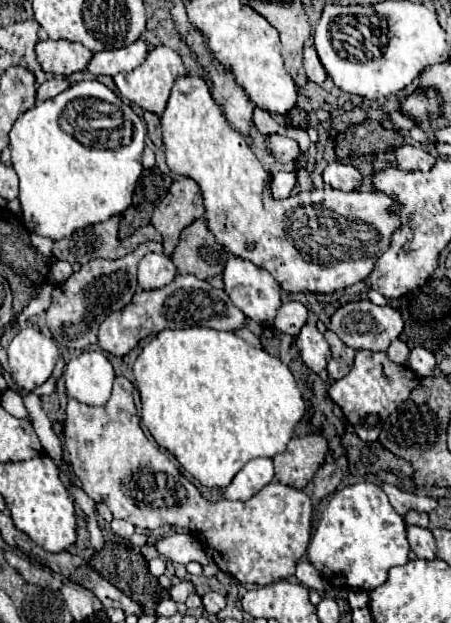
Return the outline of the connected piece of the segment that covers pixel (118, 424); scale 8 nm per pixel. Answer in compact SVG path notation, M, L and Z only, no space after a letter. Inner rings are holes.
M116 377L112 397L102 407L88 407L74 399L68 401L66 419L64 419L64 445L70 455L70 467L74 477L80 481L82 491L96 503L108 505L116 519L124 519L134 523L138 529L154 531L164 525L178 525L190 531L196 531L202 537L204 547L212 555L214 563L232 573L242 585L270 585L280 581L282 577L292 577L294 567L302 555L306 555L306 547L310 541L310 519L312 519L312 503L310 497L294 487L282 485L278 481L262 487L248 501L231 501L225 498L217 502L202 499L200 491L176 469L168 455L148 441L144 431L140 429L140 419L136 413L136 405L132 401L132 383L126 377Z

